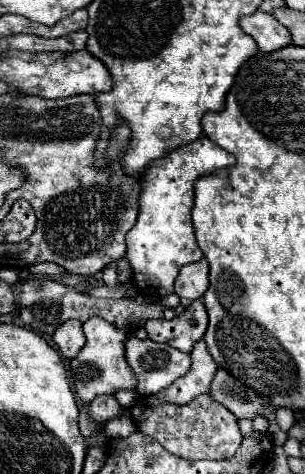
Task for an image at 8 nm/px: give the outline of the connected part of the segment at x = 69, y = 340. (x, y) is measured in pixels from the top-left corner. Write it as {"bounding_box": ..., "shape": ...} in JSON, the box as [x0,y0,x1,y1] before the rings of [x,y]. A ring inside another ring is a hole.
{"bounding_box":[53,320,85,360],"shape":[[[69,320],[69,322],[61,324],[61,326],[55,330],[53,340],[55,340],[55,344],[59,346],[59,352],[61,352],[65,358],[73,360],[73,358],[81,352],[81,348],[85,346],[85,334],[83,334],[83,330],[81,330],[81,322],[79,322],[79,320]]]}

